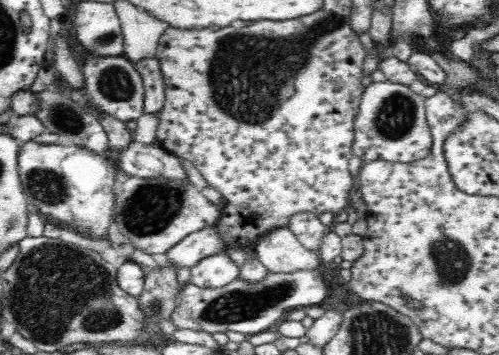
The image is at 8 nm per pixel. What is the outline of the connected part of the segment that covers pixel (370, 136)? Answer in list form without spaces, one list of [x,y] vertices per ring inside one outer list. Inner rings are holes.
[[[372,82],[368,85],[360,98],[360,106],[353,120],[353,139],[351,140],[351,154],[360,158],[362,164],[385,161],[398,163],[398,165],[412,165],[422,158],[430,156],[434,137],[428,125],[425,98],[421,94],[415,94],[408,86],[395,82]]]

